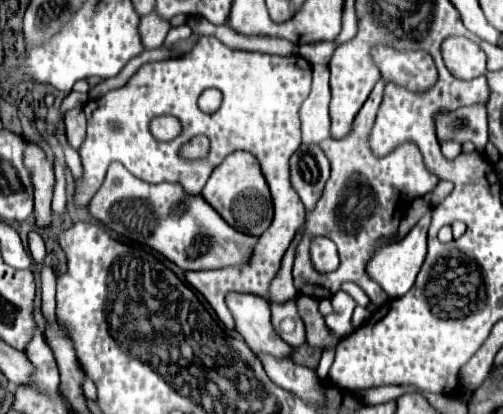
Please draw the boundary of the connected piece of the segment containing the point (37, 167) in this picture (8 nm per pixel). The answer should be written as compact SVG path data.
M26 141L24 149L24 165L30 173L32 185L34 185L34 217L36 225L44 231L52 227L52 193L56 185L54 177L54 163L46 157L46 153L34 143Z

